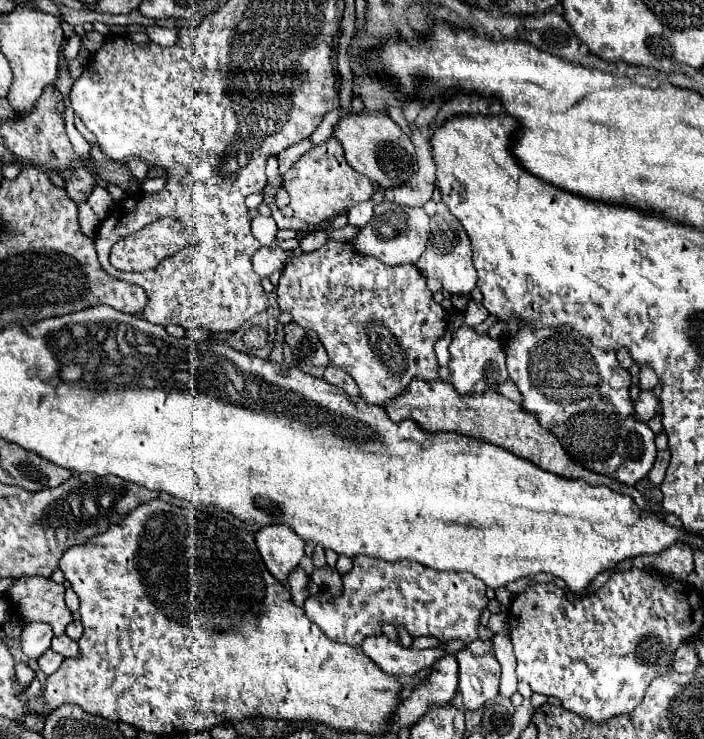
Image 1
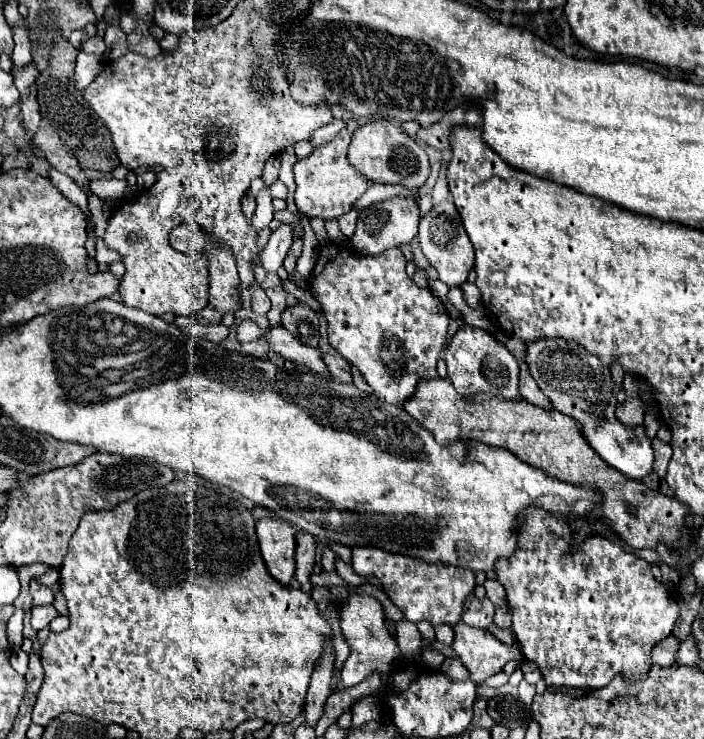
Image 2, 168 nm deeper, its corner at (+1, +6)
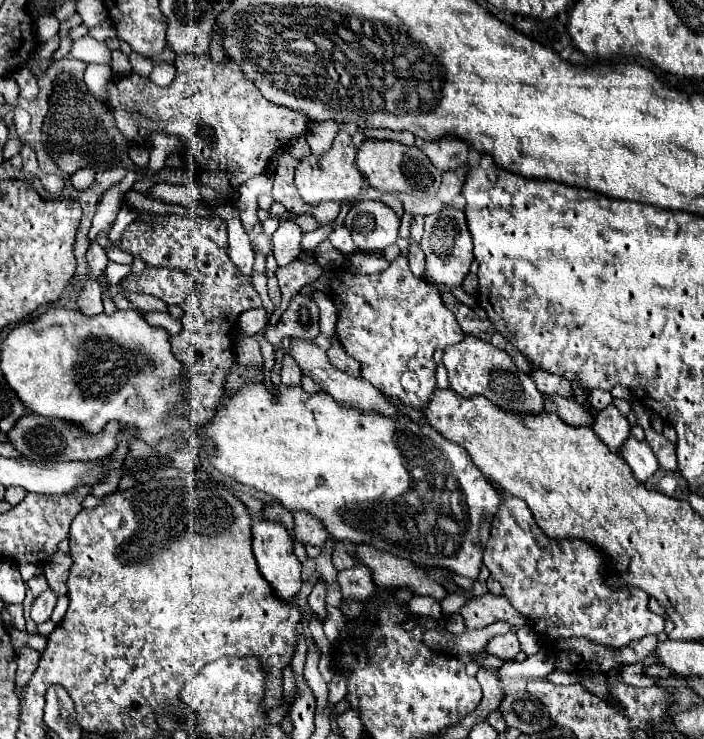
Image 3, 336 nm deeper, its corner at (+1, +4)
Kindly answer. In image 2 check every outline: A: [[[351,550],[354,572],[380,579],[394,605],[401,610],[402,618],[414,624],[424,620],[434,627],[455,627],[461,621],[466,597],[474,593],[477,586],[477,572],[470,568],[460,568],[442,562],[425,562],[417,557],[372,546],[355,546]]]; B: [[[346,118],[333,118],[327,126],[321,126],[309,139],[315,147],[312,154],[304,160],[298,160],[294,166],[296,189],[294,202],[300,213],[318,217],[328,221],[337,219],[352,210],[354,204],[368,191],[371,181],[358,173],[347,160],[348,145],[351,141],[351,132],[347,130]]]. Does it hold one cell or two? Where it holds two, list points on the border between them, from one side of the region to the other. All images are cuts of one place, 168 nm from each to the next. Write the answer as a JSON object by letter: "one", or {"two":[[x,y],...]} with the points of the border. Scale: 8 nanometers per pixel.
{"A":"one","B":{"two":[[345,125],[331,140],[315,148]]}}

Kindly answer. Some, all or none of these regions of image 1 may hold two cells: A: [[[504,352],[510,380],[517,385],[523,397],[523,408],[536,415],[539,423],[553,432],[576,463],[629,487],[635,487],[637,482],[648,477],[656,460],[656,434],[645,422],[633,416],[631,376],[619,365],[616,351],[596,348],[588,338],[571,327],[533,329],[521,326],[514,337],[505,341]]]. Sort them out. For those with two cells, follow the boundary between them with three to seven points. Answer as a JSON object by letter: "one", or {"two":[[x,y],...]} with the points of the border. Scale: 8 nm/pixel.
{"A":"one"}

